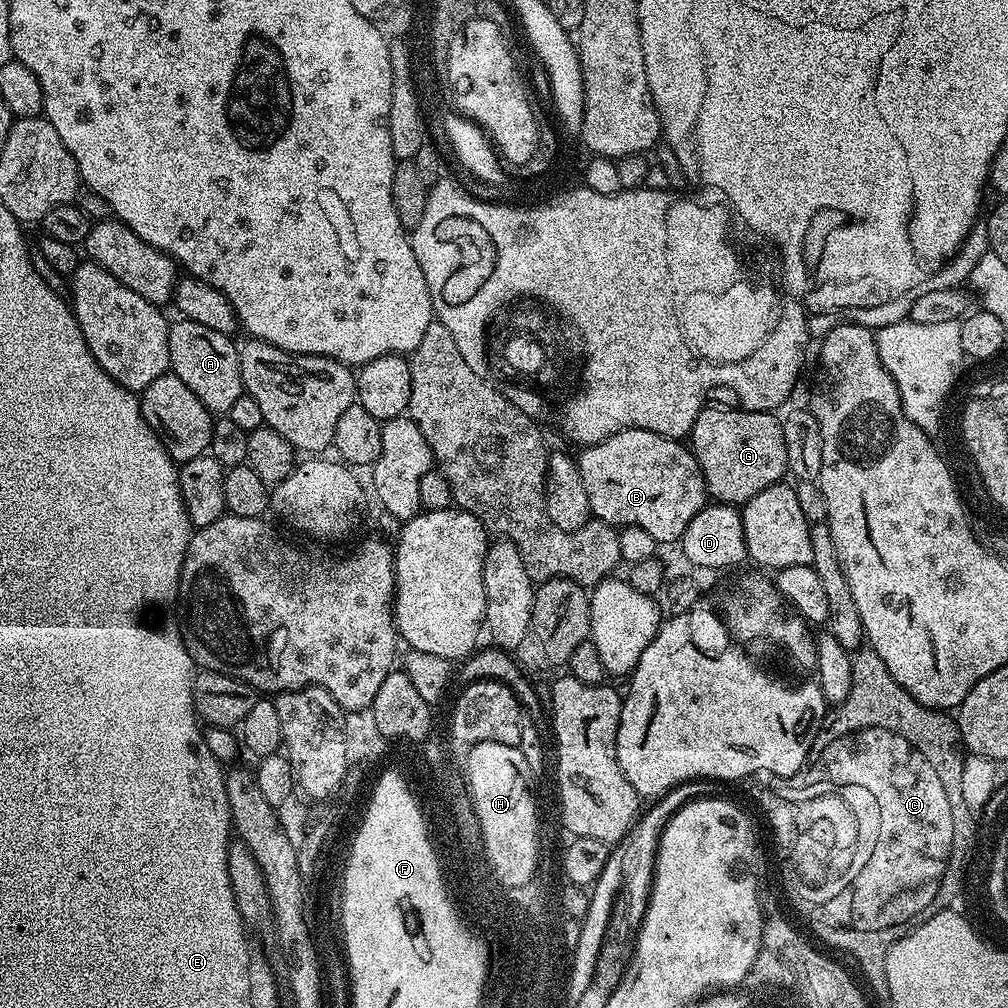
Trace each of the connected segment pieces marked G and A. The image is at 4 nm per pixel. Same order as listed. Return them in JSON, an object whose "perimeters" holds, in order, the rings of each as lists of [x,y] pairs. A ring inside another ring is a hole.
{"perimeters":[[[[705,406],[698,414],[698,418],[694,422],[690,433],[690,447],[692,453],[696,456],[698,466],[704,475],[704,484],[708,487],[708,495],[713,501],[721,504],[731,504],[733,506],[743,506],[747,504],[750,498],[754,498],[754,494],[762,494],[762,490],[766,490],[772,484],[781,483],[785,479],[788,472],[788,463],[786,462],[786,438],[784,437],[784,425],[779,415],[771,412],[746,412],[739,406],[733,408],[712,408],[713,406]]],[[[183,318],[169,323],[168,345],[170,346],[170,370],[206,406],[213,414],[226,414],[238,398],[245,395],[240,369],[240,349],[232,336],[218,334],[218,330],[209,330],[199,322],[190,322]]]]}

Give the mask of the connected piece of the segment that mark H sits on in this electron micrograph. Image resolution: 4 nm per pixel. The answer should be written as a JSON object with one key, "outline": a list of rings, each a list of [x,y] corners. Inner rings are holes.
{"outline":[[[482,742],[473,747],[466,761],[468,767],[468,790],[471,797],[473,810],[477,814],[480,823],[480,838],[486,864],[494,868],[493,875],[502,878],[507,883],[528,880],[528,875],[533,870],[532,841],[532,800],[526,799],[526,774],[524,773],[524,761],[516,757],[516,746],[499,744],[498,742]]]}

